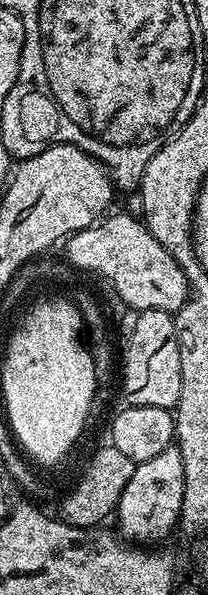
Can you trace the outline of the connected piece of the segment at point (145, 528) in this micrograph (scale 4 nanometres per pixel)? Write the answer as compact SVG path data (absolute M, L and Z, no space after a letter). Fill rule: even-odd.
M175 446L162 450L158 458L137 464L134 474L130 474L130 482L126 482L126 490L122 490L122 498L114 513L119 535L136 546L152 546L148 544L166 539L172 528L174 532L180 518L183 485L182 454Z

